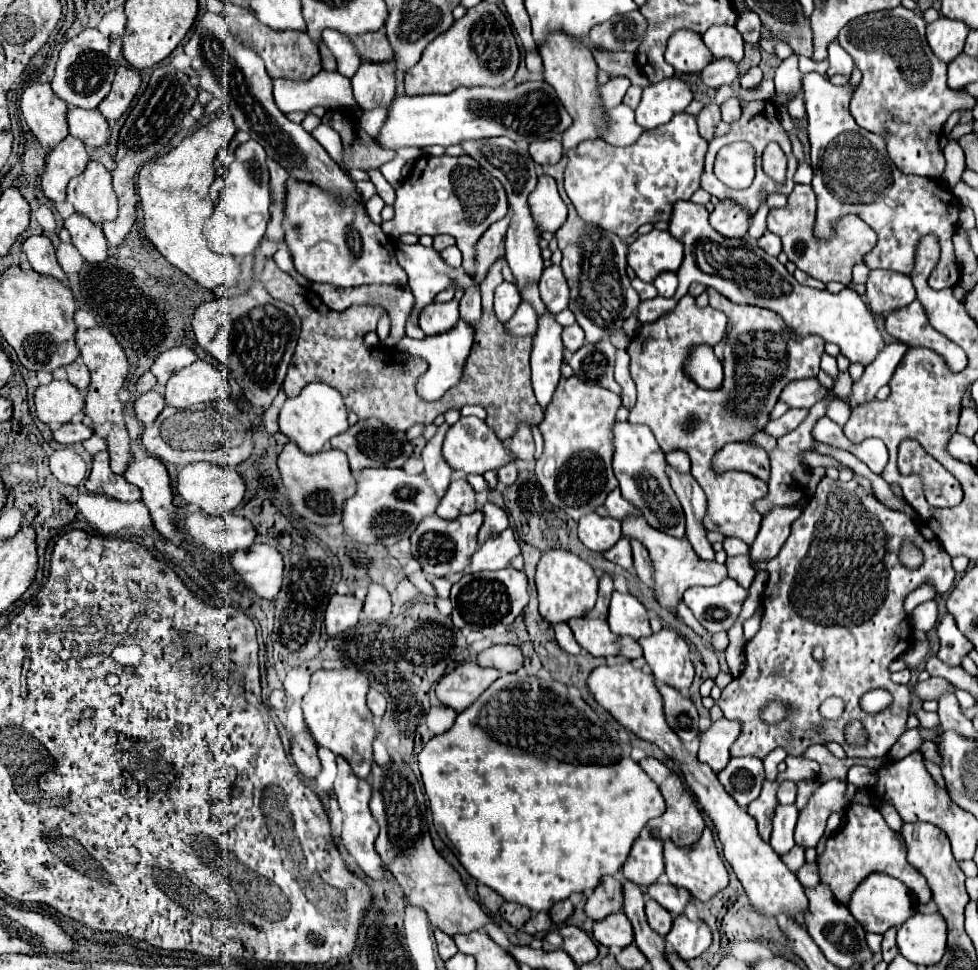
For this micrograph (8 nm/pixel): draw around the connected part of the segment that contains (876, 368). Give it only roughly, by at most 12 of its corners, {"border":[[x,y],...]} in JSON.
{"border":[[904,343],[886,345],[854,381],[850,409],[876,399],[906,353]]}

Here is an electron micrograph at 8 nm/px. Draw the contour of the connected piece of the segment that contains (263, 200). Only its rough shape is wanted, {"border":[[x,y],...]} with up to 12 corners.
{"border":[[236,149],[204,235],[216,253],[254,253],[270,221],[266,151]]}

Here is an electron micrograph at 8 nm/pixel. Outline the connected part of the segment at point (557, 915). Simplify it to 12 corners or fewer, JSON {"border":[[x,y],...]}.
{"border":[[566,899],[550,909],[556,925],[568,921],[574,907]]}

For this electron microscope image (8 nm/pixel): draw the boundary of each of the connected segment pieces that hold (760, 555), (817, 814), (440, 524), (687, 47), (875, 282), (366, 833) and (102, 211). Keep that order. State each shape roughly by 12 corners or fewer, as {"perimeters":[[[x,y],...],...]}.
{"perimeters":[[[774,509],[750,547],[750,565],[770,561],[800,509]],[[842,781],[822,783],[800,811],[794,839],[816,847],[832,811],[844,811]],[[482,513],[430,515],[412,555],[434,577],[460,573],[476,551]],[[676,31],[666,63],[700,73],[714,57],[694,31]],[[876,269],[866,297],[872,313],[910,305],[916,291],[908,275]],[[336,757],[334,795],[344,815],[342,841],[360,869],[384,879],[374,849],[378,823],[372,787]],[[88,163],[68,185],[76,213],[100,225],[118,217],[112,175]]]}

